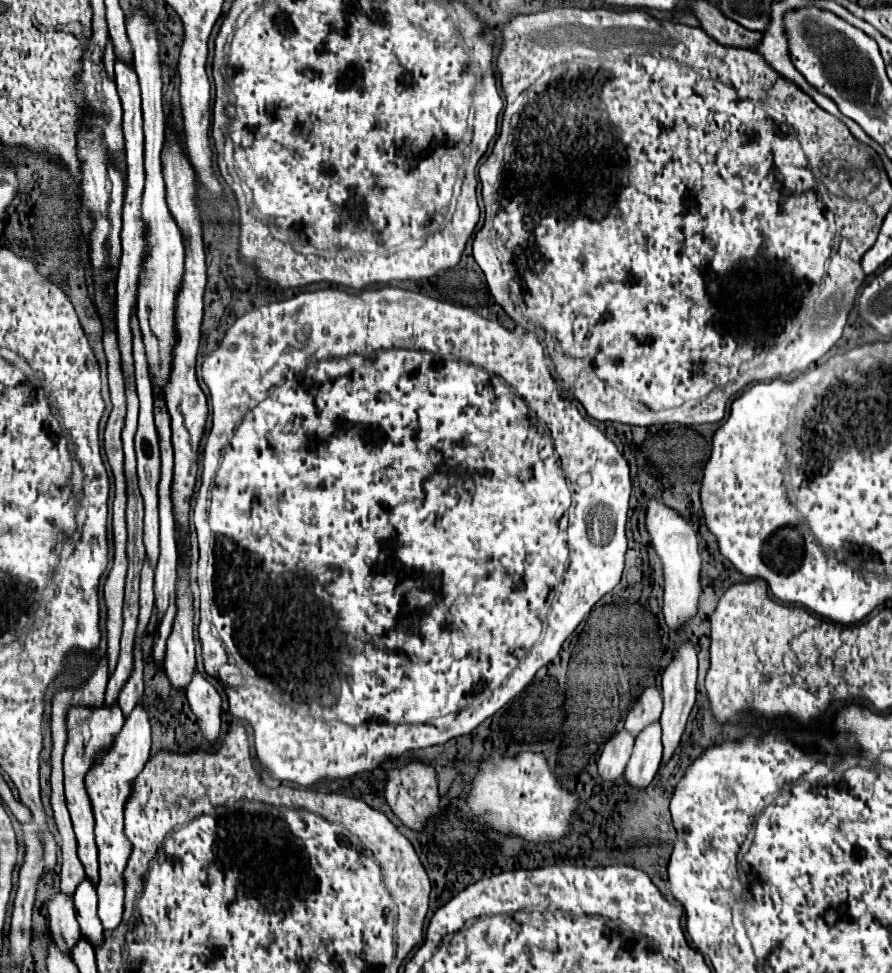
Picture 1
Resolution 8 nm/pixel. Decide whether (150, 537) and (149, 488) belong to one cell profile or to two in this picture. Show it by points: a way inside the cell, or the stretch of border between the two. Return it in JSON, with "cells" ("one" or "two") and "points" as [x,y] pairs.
{"cells":"one","points":[[150,513]]}

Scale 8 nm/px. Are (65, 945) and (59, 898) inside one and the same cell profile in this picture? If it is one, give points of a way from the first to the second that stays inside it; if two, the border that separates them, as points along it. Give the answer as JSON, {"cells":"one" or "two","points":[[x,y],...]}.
{"cells":"one","points":[[63,945],[61,942],[59,939],[56,928]]}

